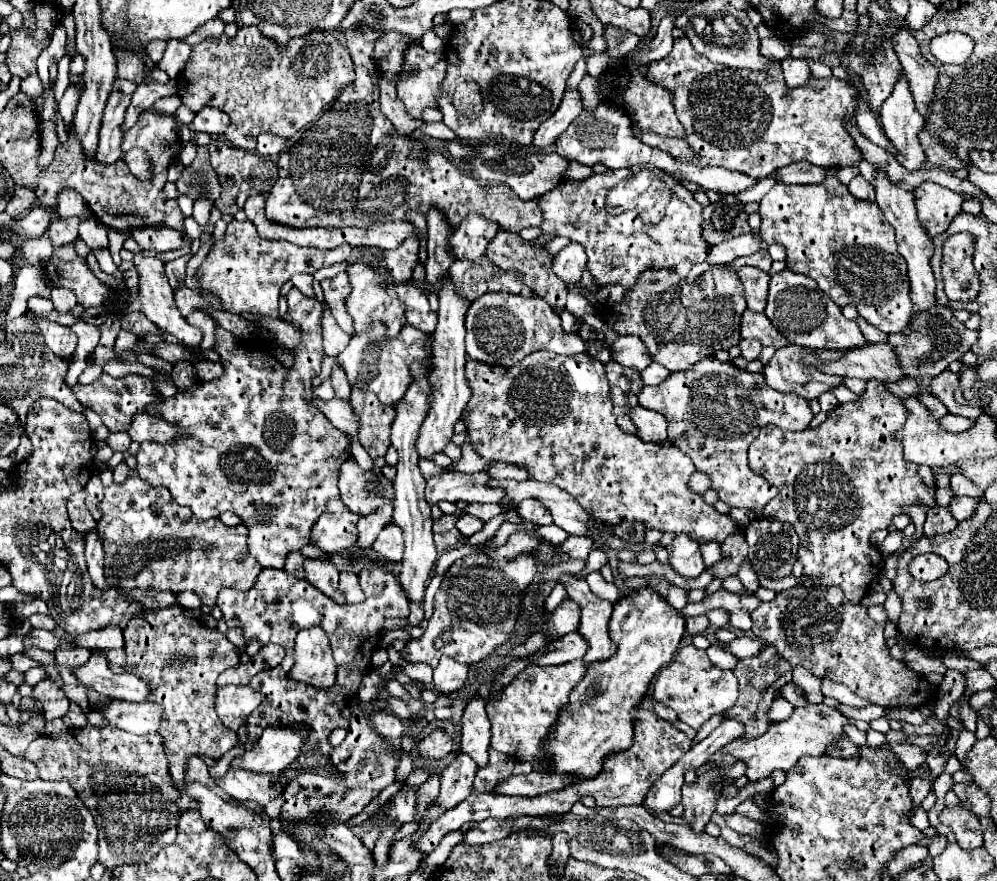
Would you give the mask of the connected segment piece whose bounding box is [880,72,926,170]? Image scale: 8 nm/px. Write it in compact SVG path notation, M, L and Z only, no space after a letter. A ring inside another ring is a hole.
M900 72L892 94L882 104L880 120L886 138L896 146L900 154L898 162L902 162L908 170L922 168L926 156L918 142L918 132L926 126L926 122L924 118L920 118L920 114L916 114L908 78L904 72Z

